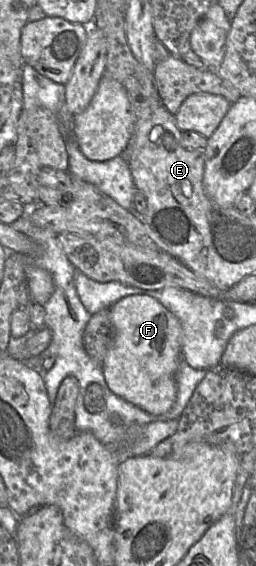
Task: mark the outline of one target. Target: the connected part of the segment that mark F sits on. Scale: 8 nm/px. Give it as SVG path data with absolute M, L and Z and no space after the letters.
M128 295L110 307L112 337L103 372L108 388L120 398L153 415L167 413L176 401L176 372L182 358L178 319L147 295Z

